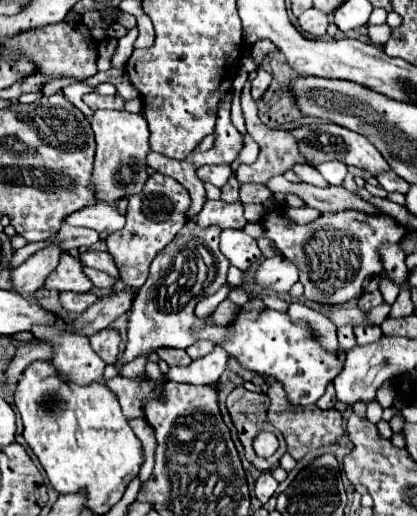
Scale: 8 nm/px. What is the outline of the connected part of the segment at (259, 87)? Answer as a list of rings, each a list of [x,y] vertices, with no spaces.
[[[259,67],[257,73],[255,73],[255,79],[253,79],[253,83],[251,83],[251,95],[253,95],[255,101],[263,97],[263,93],[265,93],[267,87],[269,87],[269,83],[271,83],[271,73],[267,73],[263,67]]]

